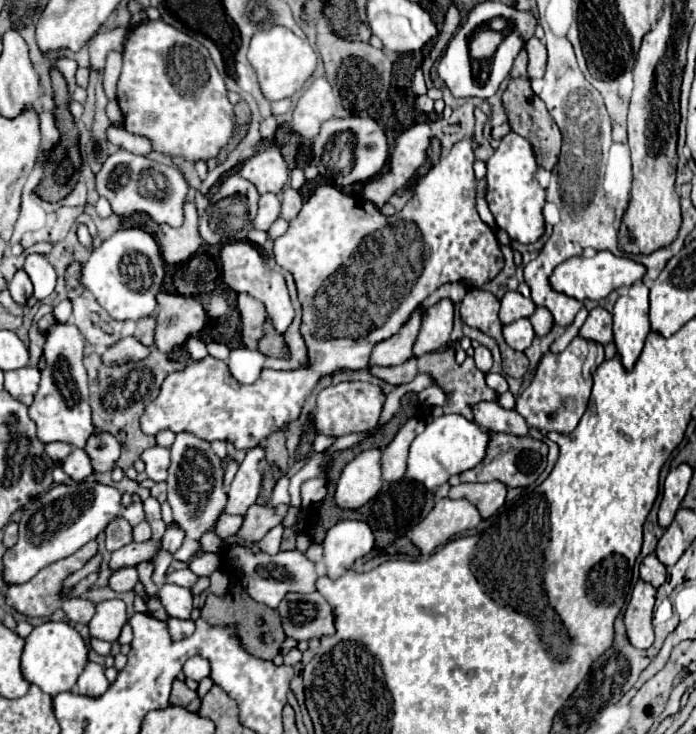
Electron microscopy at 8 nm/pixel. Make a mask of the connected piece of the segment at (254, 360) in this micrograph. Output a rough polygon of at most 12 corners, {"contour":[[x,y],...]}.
{"contour":[[247,347],[227,359],[231,375],[243,385],[257,381],[265,355]]}

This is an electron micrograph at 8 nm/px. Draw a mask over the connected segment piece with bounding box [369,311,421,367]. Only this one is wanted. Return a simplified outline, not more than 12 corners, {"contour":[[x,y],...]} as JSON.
{"contour":[[415,311],[393,337],[375,345],[369,365],[391,367],[413,357],[421,327]]}

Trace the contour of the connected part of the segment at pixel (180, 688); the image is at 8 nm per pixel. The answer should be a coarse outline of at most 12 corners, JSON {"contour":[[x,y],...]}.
{"contour":[[173,681],[171,705],[187,707],[197,697],[183,681]]}

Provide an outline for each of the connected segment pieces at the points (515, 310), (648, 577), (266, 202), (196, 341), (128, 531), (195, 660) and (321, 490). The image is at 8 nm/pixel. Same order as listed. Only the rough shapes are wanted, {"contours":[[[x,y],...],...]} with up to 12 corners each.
{"contours":[[[519,291],[501,299],[499,319],[509,325],[531,317],[535,303]],[[655,553],[641,561],[641,579],[655,589],[663,585],[667,567]],[[261,195],[253,227],[267,231],[279,217],[277,195]],[[199,337],[187,339],[187,351],[193,359],[207,357],[205,343]],[[125,519],[107,527],[107,549],[117,551],[133,541]],[[195,655],[185,661],[187,679],[201,681],[209,675],[209,663]],[[327,478],[307,479],[301,485],[301,503],[309,507],[327,495]]]}

